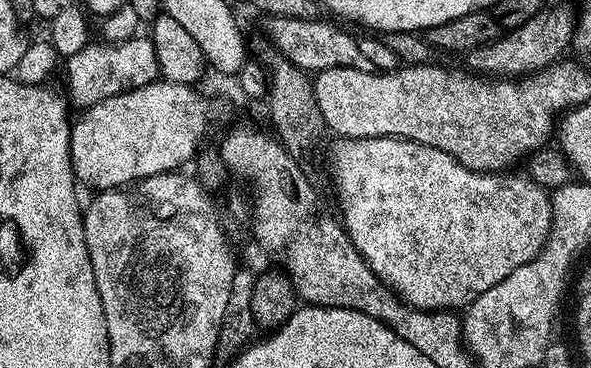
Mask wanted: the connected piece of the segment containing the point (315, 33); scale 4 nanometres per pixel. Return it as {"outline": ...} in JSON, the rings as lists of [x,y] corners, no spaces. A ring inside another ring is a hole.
{"outline":[[[270,17],[266,25],[266,33],[271,41],[269,44],[295,67],[310,75],[317,75],[326,69],[336,67],[353,67],[356,71],[375,72],[374,65],[361,53],[357,36],[353,37],[338,26],[329,25],[322,20],[305,21],[295,17]]]}

